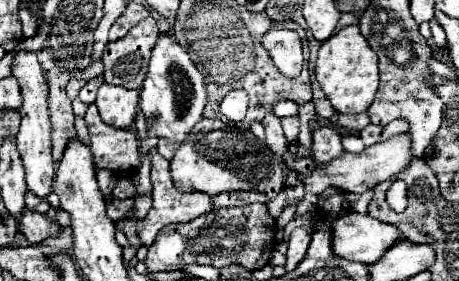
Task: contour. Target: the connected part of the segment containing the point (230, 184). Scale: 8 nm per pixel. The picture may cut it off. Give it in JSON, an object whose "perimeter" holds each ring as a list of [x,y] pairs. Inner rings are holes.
{"perimeter":[[[204,120],[196,126],[192,138],[182,142],[170,160],[172,182],[182,192],[204,192],[216,196],[222,192],[264,192],[268,200],[276,198],[286,182],[286,166],[280,156],[272,154],[250,130],[242,130],[220,120]],[[248,172],[246,178],[240,174]]]}

